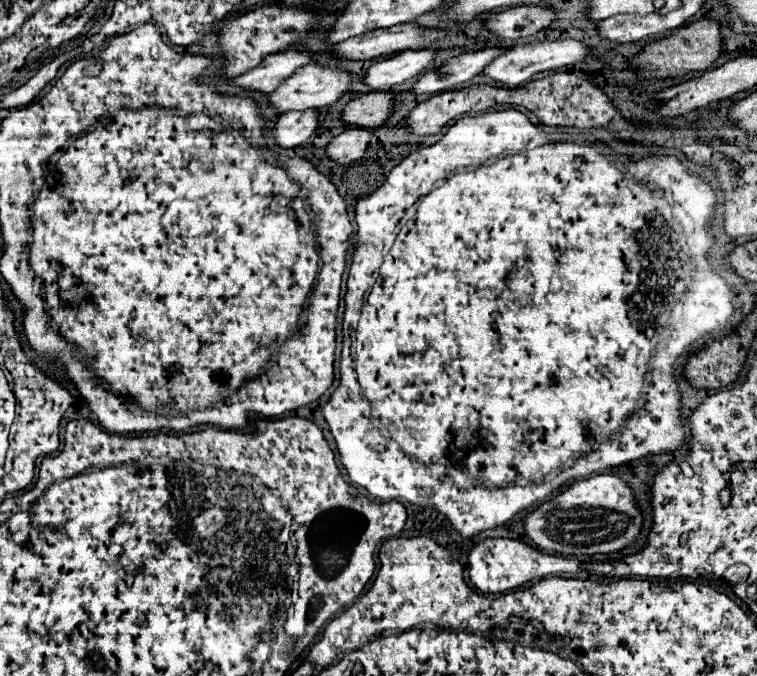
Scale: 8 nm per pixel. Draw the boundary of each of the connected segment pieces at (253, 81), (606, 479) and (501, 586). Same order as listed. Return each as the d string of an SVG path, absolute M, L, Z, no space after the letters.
M278 52L272 56L266 56L264 62L260 62L254 70L248 70L230 84L240 86L248 92L272 92L284 78L288 78L294 70L300 66L306 66L312 62L312 56L308 52Z
M600 474L572 482L552 500L542 502L524 520L526 536L540 548L562 556L610 554L630 546L642 528L642 514L634 502L634 492L618 476Z
M486 538L478 542L468 556L470 562L470 582L484 594L500 594L504 590L518 588L520 584L540 580L546 576L558 576L558 574L576 574L580 571L580 562L574 558L562 558L552 554L542 554L540 550L510 538Z

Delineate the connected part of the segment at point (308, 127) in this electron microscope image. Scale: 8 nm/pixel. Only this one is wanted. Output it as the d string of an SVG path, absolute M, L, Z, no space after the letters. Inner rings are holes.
M294 110L294 112L278 116L272 136L276 146L288 150L288 148L296 148L304 144L312 136L316 126L318 126L316 110Z

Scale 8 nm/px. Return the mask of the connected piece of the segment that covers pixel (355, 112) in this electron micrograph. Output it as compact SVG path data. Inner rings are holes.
M368 92L346 104L340 120L348 126L378 128L392 114L392 94L390 92Z

